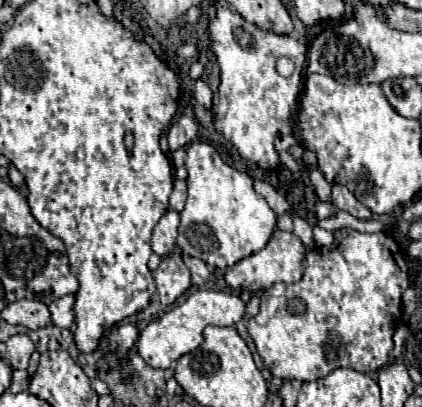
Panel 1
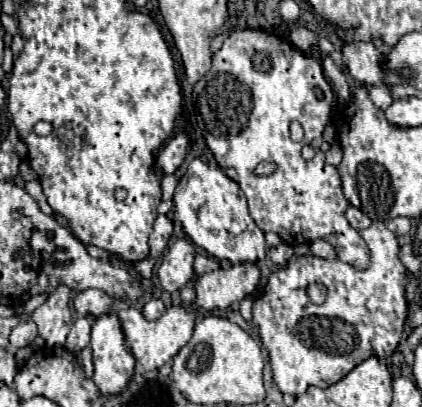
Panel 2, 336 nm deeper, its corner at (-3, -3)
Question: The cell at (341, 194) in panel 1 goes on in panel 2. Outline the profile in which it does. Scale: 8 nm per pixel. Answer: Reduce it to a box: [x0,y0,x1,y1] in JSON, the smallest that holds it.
[346,207,372,231]

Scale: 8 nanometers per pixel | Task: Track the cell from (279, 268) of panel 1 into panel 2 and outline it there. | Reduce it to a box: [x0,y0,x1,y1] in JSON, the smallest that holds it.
[196,263,260,311]

